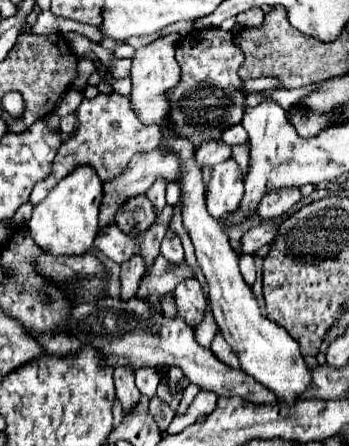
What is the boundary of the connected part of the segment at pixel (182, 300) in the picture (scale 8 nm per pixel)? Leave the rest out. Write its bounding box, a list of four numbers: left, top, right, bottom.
[172,278,206,328]

